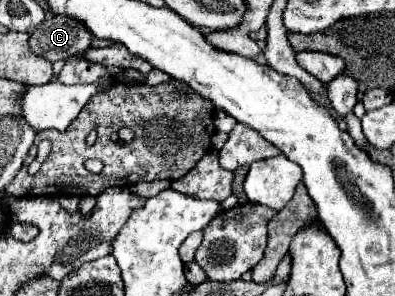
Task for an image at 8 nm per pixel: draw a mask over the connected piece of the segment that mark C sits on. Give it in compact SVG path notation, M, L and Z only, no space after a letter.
M49 16L29 36L29 46L49 62L67 60L91 48L93 34L71 16Z

